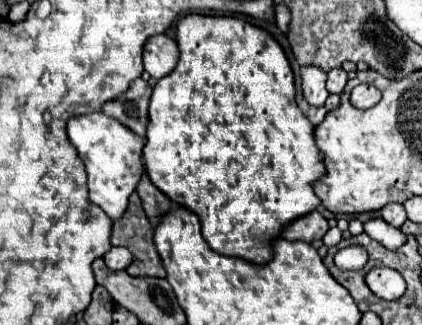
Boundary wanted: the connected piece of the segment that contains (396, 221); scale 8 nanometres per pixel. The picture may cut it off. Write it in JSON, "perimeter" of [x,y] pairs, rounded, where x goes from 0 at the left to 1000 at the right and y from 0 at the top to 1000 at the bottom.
{"perimeter":[[[915,628],[900,652],[905,652],[905,671],[924,695],[938,695],[938,702],[948,702],[957,689],[957,677],[962,677],[962,646],[957,646],[953,628]]]}

